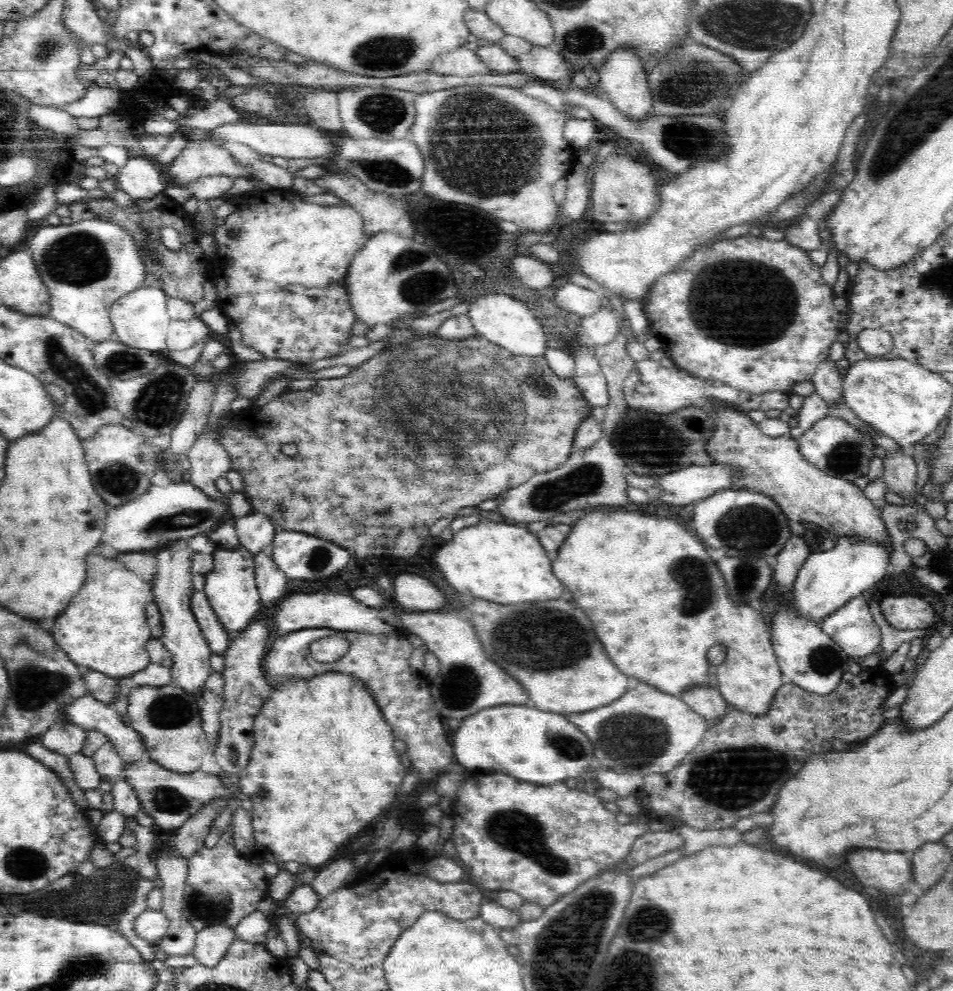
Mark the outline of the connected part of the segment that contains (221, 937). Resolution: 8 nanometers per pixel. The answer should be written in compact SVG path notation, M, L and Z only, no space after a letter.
M225 924L202 928L197 932L193 956L204 966L216 966L234 941L234 928L228 928Z

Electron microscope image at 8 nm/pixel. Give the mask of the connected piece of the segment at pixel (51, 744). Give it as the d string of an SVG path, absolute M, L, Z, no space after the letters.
M58 722L40 735L38 741L48 750L67 758L81 753L86 745L87 731L70 723Z

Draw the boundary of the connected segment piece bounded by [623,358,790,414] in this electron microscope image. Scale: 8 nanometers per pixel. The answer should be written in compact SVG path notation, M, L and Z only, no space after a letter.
M644 359L634 363L634 368L627 374L623 382L624 400L628 407L646 408L657 413L673 413L678 408L685 406L698 406L704 412L712 412L710 398L717 398L724 402L729 402L734 406L739 406L744 410L784 410L789 406L788 392L764 392L764 394L752 394L742 392L728 386L725 382L712 380L711 378L700 378L694 376L673 364L668 368L662 366L659 361Z

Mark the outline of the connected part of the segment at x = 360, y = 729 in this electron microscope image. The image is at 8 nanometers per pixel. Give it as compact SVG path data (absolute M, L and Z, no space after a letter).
M326 671L310 680L293 679L288 683L272 689L271 697L268 698L262 711L256 716L253 724L255 746L252 748L248 766L244 769L246 776L259 786L258 794L250 800L248 807L252 812L252 830L254 844L251 852L257 853L275 861L278 866L285 862L298 862L302 869L323 868L329 861L338 857L338 852L346 846L352 838L358 838L364 828L374 822L394 800L396 792L400 790L400 784L406 774L406 768L400 761L398 752L394 750L395 737L392 727L386 722L381 708L376 705L372 693L366 689L364 683L354 679L352 675Z

